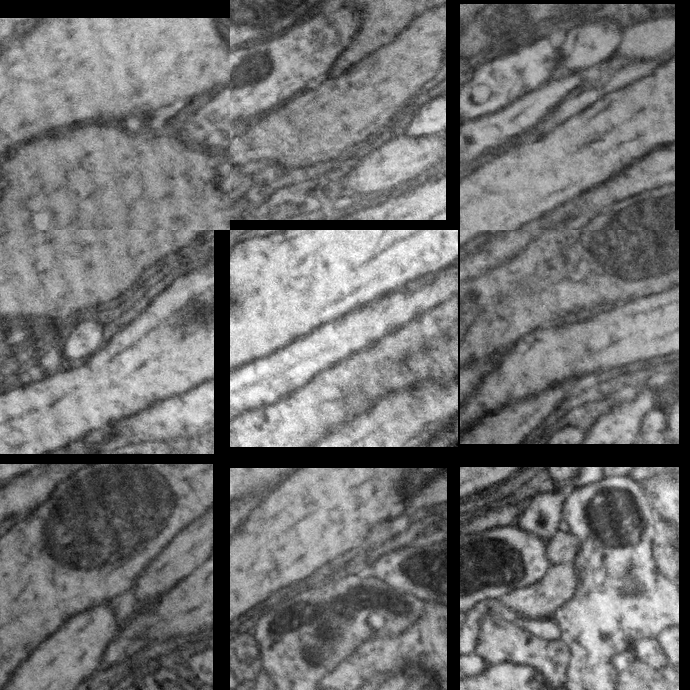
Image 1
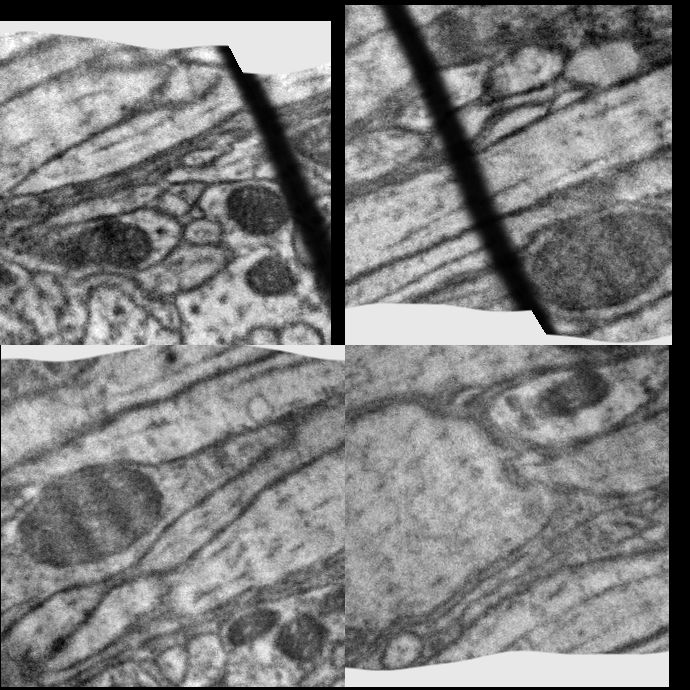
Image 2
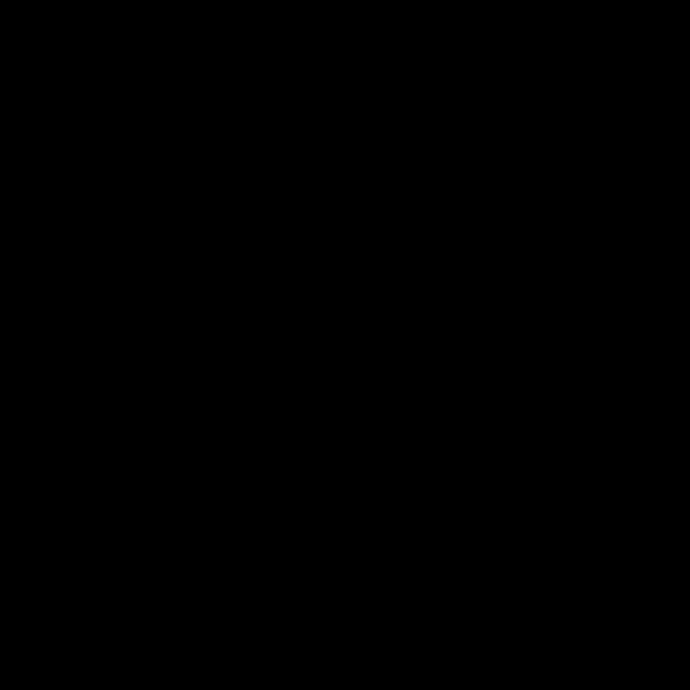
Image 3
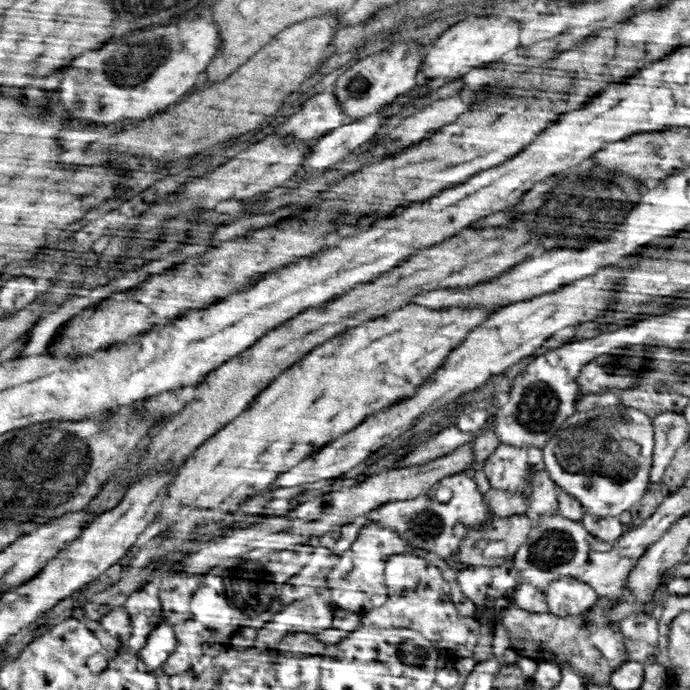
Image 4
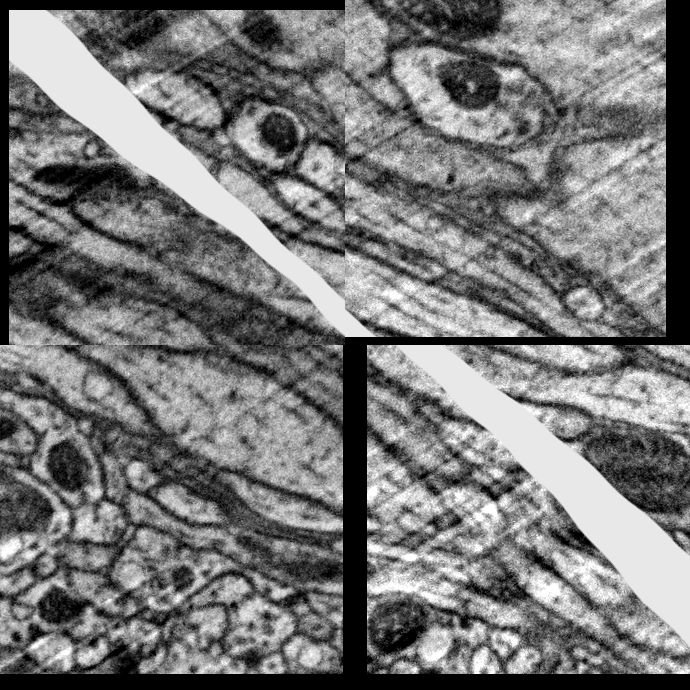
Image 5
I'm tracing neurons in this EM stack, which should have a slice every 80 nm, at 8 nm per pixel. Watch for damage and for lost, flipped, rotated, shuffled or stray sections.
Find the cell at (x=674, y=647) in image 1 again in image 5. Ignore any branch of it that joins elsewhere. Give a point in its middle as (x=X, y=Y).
(x=56, y=653)

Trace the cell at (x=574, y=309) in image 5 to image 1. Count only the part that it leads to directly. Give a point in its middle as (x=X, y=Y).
(x=88, y=336)

